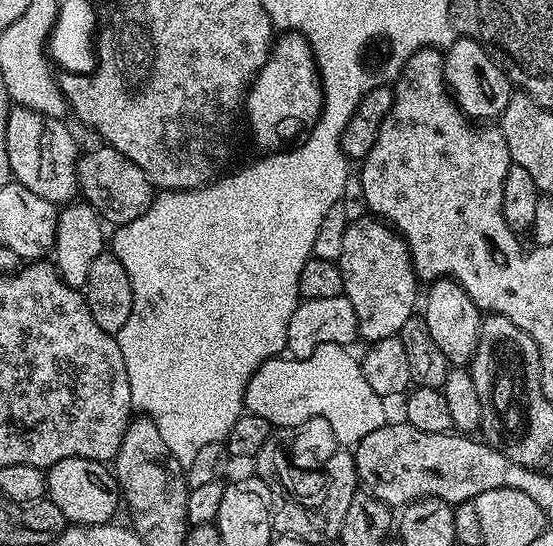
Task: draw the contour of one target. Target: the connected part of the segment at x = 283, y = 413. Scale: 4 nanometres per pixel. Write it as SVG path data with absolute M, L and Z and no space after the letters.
M323 343L310 357L298 359L292 355L282 355L263 362L249 380L245 409L267 419L273 427L296 427L312 417L325 417L334 428L335 439L341 447L356 447L365 435L386 424L386 402L371 391L370 384L363 377L360 360L356 356L353 358L349 352L346 346Z

